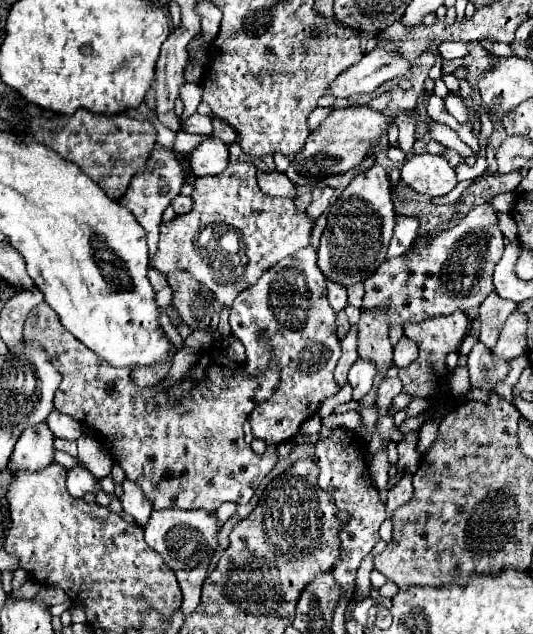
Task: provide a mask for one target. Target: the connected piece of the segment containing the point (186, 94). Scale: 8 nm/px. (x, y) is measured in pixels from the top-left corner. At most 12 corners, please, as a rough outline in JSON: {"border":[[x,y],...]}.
{"border":[[187,82],[181,86],[181,100],[185,112],[181,120],[187,120],[201,102],[201,84]]}

